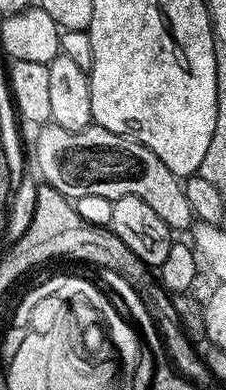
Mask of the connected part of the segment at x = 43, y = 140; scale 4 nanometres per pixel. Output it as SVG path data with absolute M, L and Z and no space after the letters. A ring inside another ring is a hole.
M45 123L40 126L41 129L37 133L37 146L34 147L33 153L37 156L37 169L41 172L40 180L46 185L55 187L55 191L59 191L64 197L70 199L76 199L83 195L103 195L103 199L111 199L113 202L118 201L123 195L135 195L141 197L143 203L147 203L147 207L151 207L155 211L155 215L159 215L159 219L163 219L163 223L167 223L169 228L174 231L180 231L180 229L188 230L190 226L194 224L195 218L191 211L191 203L187 203L187 195L185 194L185 187L182 178L176 177L166 165L163 164L158 157L152 153L147 147L143 147L137 141L132 141L130 137L124 137L123 135L115 135L111 131L107 131L102 125L88 125L83 131L67 131L63 127L54 125L52 123Z

